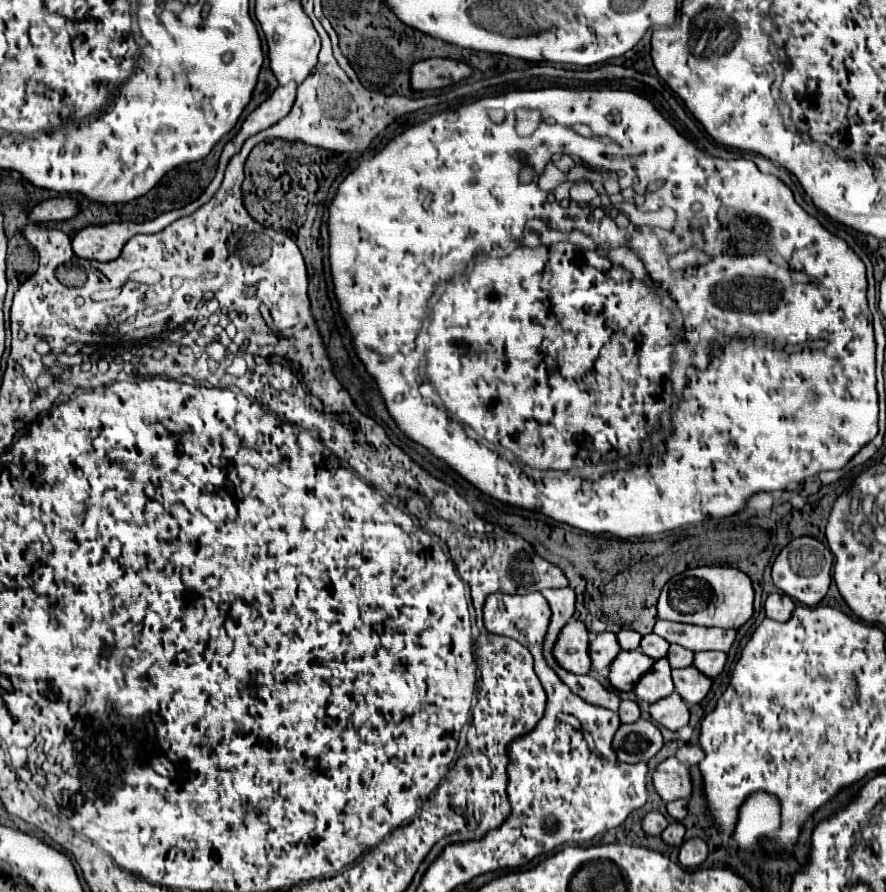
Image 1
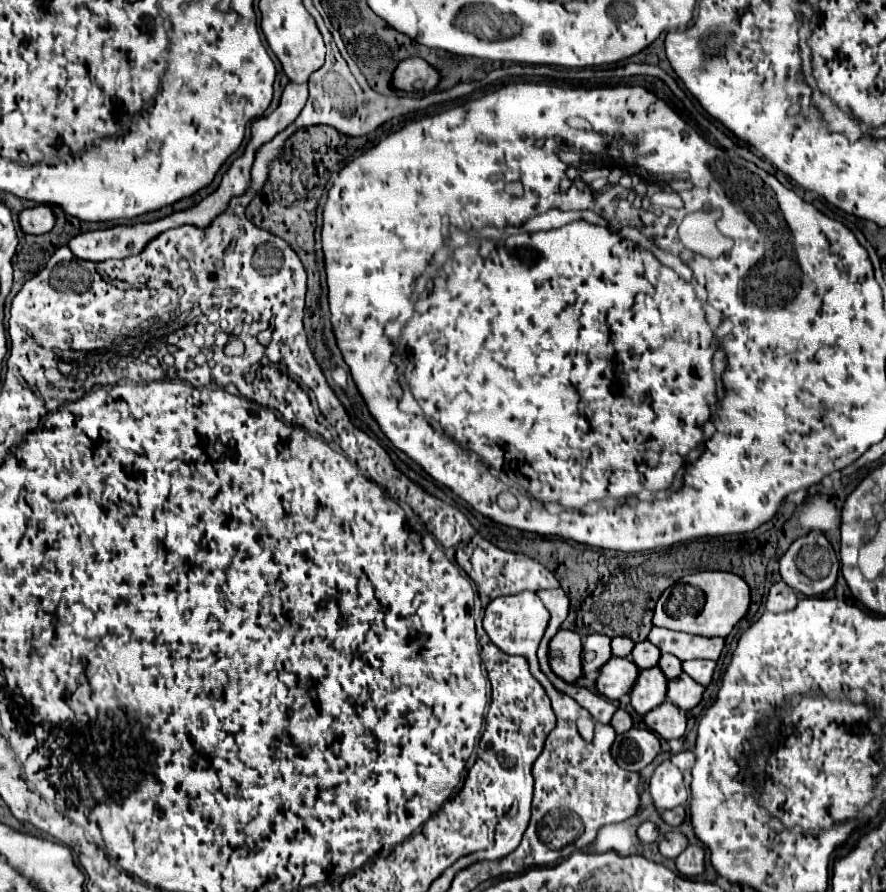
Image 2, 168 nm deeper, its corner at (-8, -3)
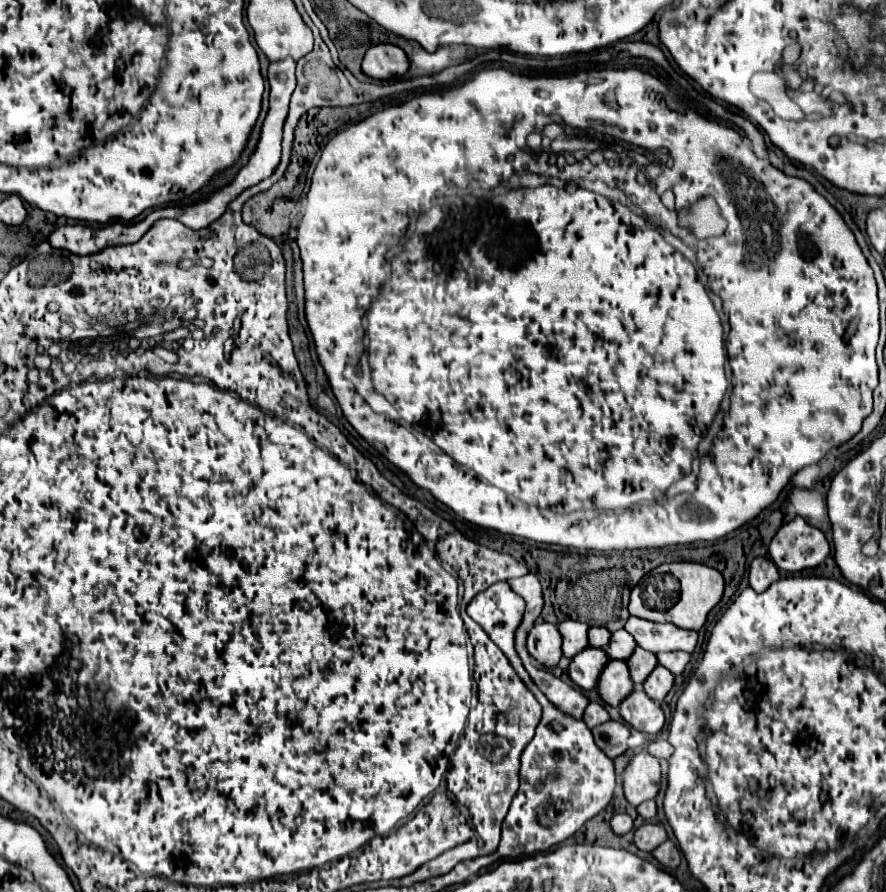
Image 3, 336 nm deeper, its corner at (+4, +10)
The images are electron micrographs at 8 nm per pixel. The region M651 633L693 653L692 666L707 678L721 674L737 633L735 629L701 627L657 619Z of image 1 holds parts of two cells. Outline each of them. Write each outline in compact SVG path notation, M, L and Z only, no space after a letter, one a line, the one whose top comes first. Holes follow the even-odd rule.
M657 619L651 633L669 642L670 645L676 644L686 650L691 650L692 653L702 651L728 653L737 636L735 629L705 628L660 619Z
M702 651L693 653L692 666L705 677L712 679L722 673L726 662L725 652Z

